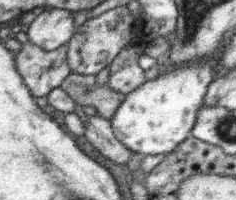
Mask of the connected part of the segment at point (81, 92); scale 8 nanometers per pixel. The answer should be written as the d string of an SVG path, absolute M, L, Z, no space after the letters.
M71 73L62 82L61 88L68 92L79 109L89 105L97 110L97 115L106 119L110 119L115 114L125 98L124 93L114 91L107 84L98 84L96 75Z

